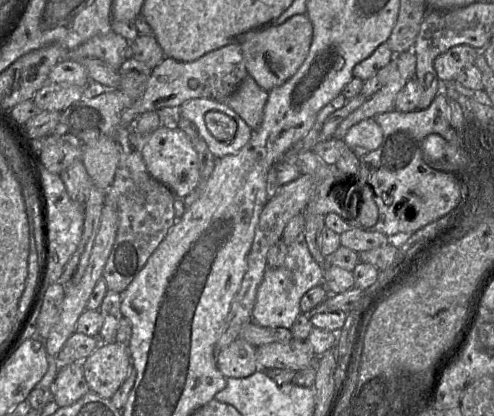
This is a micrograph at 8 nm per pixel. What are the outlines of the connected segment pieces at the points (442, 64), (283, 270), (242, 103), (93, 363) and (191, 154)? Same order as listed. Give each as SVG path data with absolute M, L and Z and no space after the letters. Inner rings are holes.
M462 44L450 48L434 61L434 68L440 81L456 80L456 76L467 66L475 64L478 50Z
M305 242L292 245L284 263L277 267L265 269L264 277L259 285L256 303L252 312L252 320L264 327L282 327L291 329L301 314L300 301L303 295L317 285L324 285L324 270L314 260Z
M247 75L226 103L256 131L262 123L268 96L269 91L260 87L252 76Z
M115 341L101 342L81 365L90 391L110 399L128 377L130 355Z
M157 128L146 137L142 155L151 176L166 185L177 197L185 198L197 187L200 178L198 154L180 128Z

